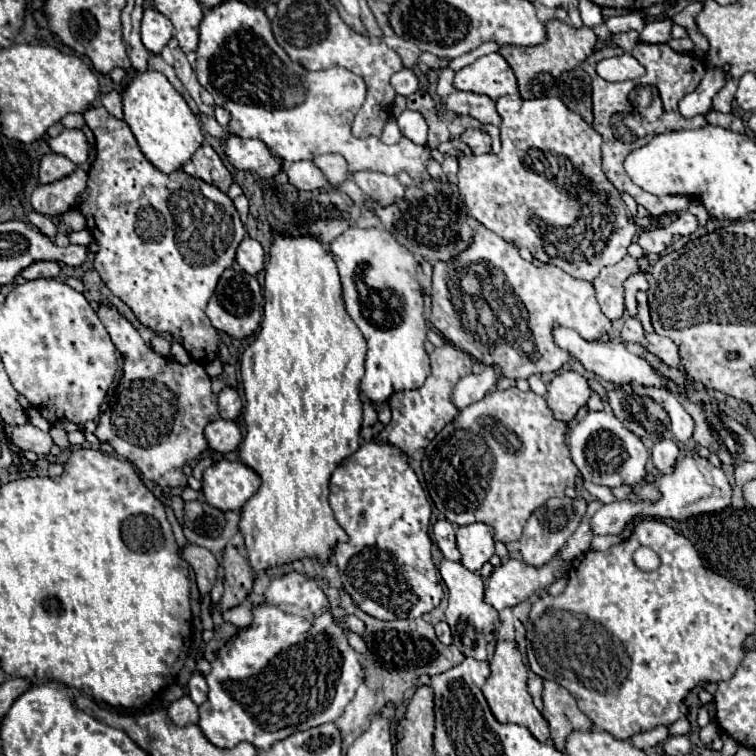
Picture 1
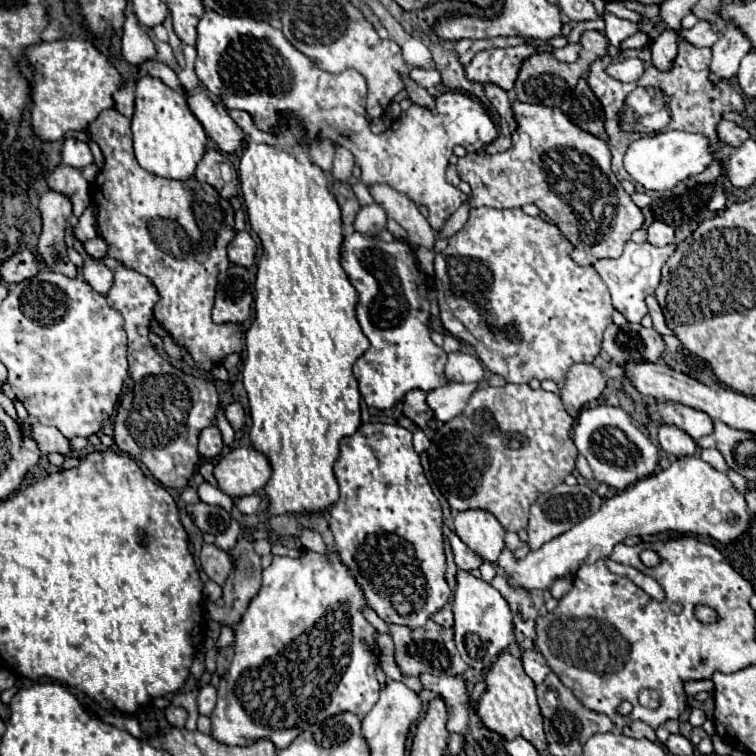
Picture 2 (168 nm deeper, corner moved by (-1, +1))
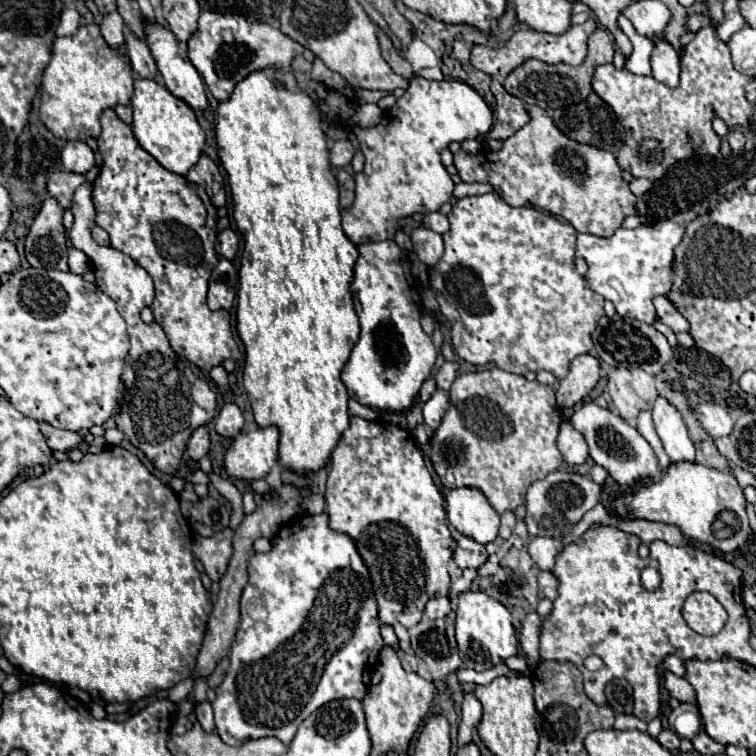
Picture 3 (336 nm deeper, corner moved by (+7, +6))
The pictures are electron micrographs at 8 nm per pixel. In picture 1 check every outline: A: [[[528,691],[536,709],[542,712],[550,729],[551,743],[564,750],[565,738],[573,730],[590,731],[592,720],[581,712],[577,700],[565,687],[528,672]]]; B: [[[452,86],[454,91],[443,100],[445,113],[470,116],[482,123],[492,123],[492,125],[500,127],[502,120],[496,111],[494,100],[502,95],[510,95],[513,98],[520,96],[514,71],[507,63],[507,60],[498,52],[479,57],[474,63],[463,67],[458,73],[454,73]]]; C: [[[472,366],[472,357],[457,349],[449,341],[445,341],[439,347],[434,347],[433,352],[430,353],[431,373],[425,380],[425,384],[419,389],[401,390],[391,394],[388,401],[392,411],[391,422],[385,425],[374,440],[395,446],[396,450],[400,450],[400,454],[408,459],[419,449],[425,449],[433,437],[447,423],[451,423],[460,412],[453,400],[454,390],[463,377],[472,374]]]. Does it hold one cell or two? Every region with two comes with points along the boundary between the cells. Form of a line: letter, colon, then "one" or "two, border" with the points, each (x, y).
A: two, border (543, 680), (541, 684), (543, 712)
B: two, border (454, 90), (458, 89), (484, 94), (493, 100)
C: one

